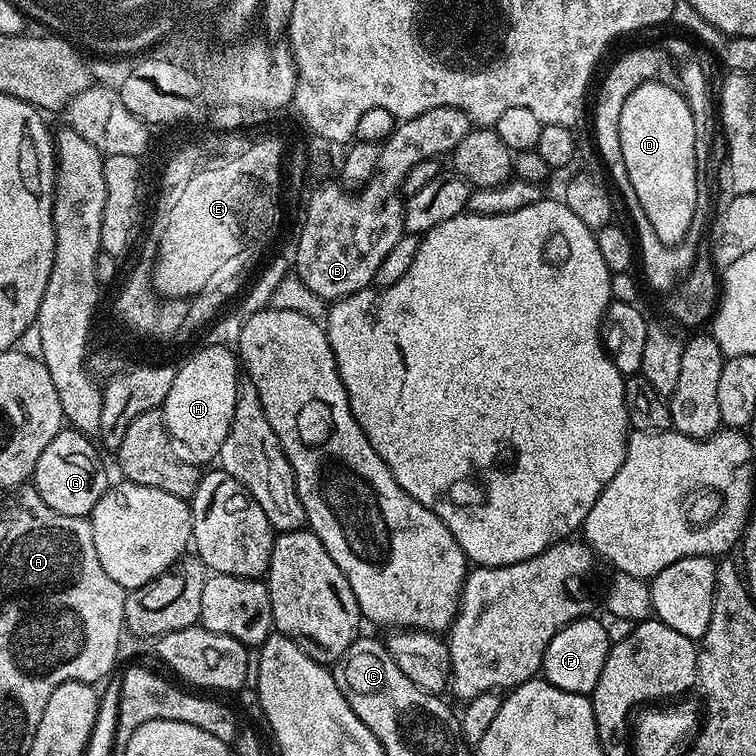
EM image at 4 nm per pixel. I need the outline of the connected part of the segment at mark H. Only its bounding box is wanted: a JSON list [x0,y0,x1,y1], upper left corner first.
[162,342,242,466]

